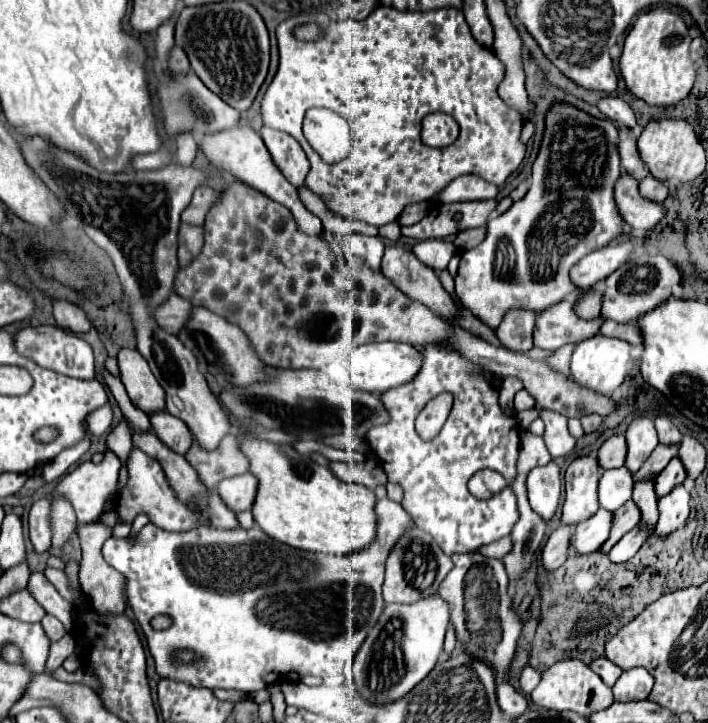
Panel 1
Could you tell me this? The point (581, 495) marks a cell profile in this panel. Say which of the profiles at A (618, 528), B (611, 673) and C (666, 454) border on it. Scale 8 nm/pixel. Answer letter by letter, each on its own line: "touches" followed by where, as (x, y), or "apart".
A: apart
B: apart
C: apart

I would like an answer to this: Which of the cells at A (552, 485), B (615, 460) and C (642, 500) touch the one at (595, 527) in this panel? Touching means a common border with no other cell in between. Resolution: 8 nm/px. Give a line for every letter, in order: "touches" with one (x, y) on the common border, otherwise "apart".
A: apart
B: apart
C: apart

